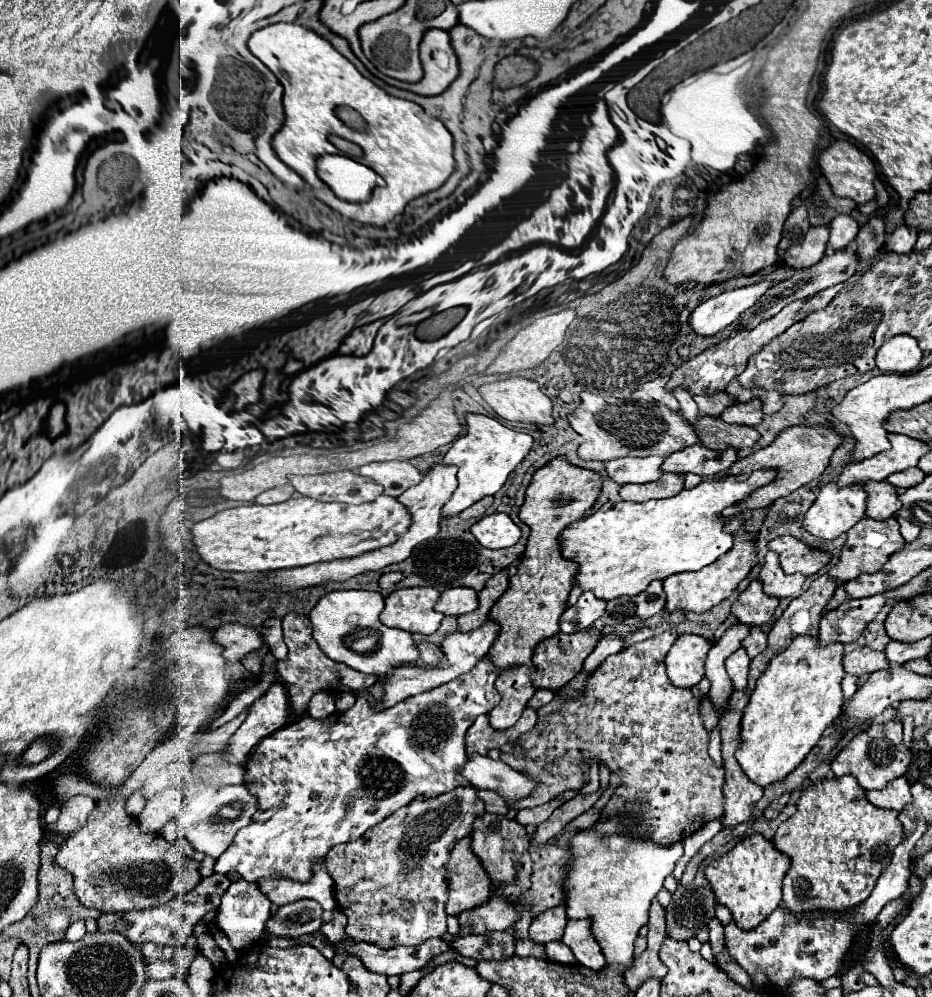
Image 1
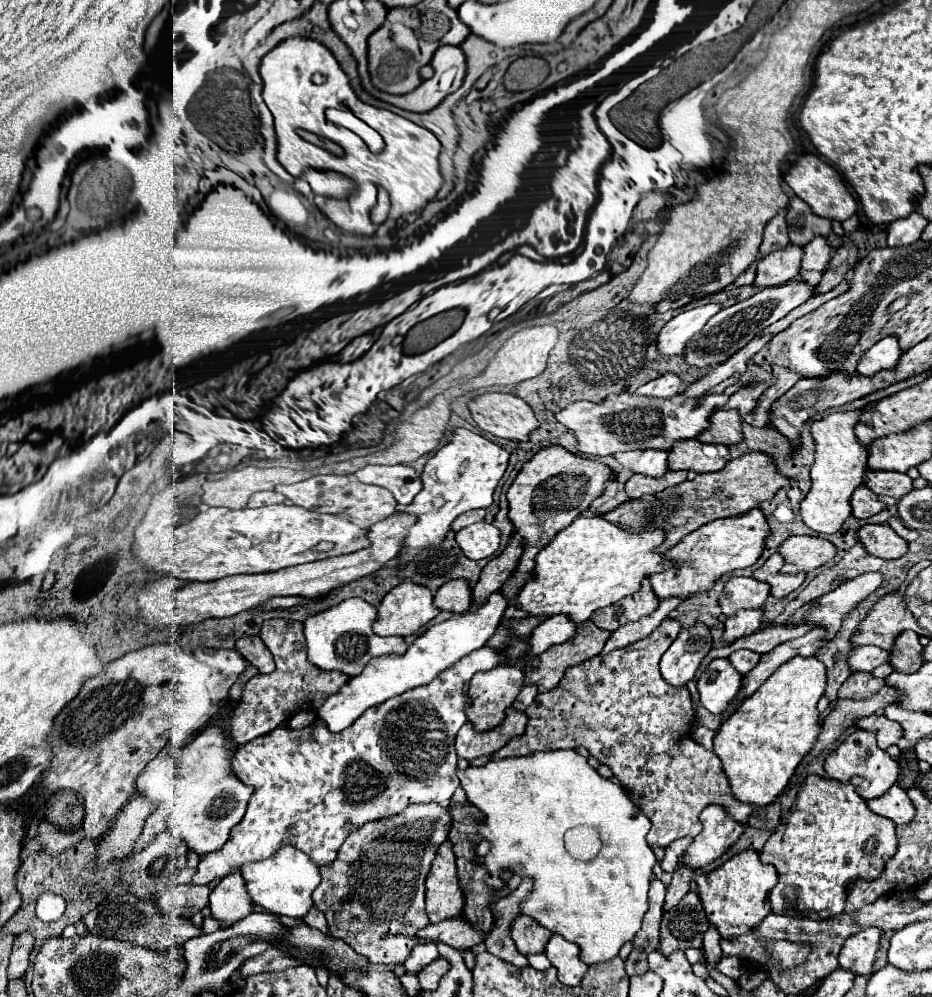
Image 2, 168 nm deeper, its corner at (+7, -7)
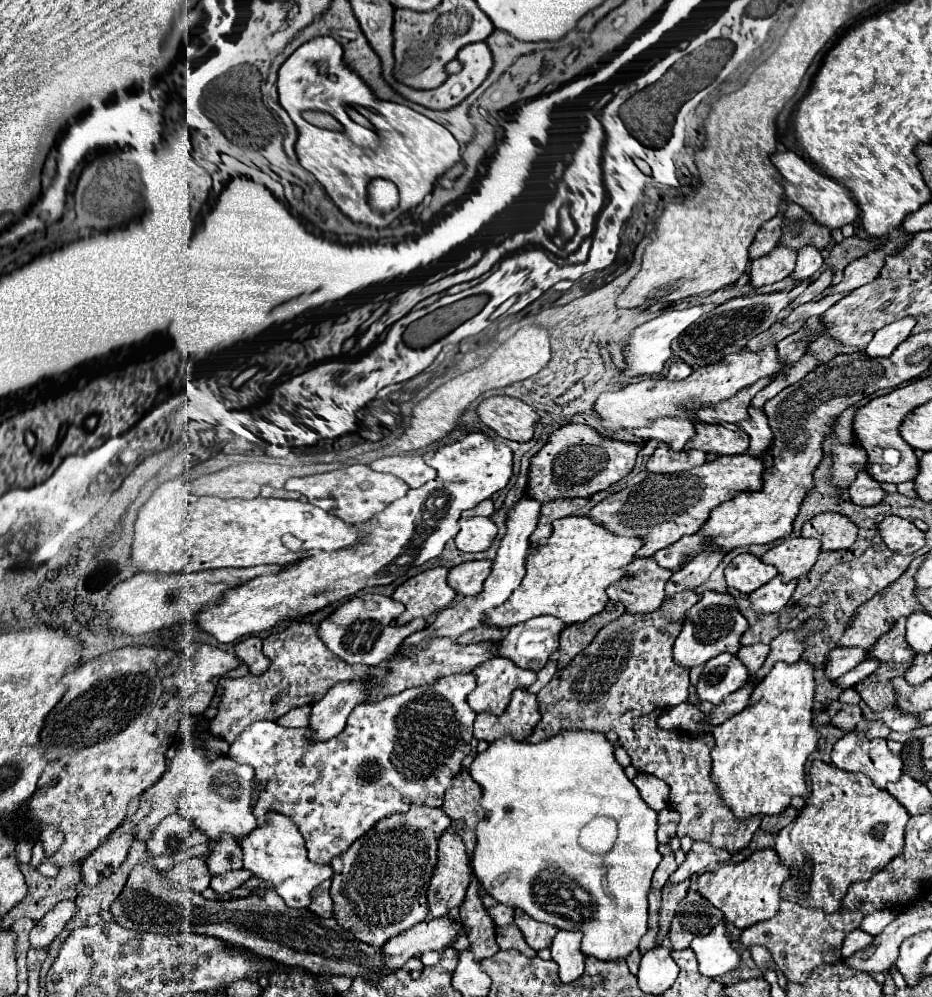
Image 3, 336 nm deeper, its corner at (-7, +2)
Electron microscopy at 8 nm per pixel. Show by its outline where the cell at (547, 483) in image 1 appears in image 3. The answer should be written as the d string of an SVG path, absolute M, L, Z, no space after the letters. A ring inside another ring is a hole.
M566 423L554 431L548 443L530 459L528 493L532 493L542 503L560 497L588 499L626 477L634 467L638 449L642 449L642 443L626 443L602 437L586 423Z

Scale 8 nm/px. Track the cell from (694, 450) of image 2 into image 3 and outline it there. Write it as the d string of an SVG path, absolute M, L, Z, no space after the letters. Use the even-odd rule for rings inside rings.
M696 423L696 437L688 441L686 449L700 449L716 455L740 455L748 449L750 437L736 423Z

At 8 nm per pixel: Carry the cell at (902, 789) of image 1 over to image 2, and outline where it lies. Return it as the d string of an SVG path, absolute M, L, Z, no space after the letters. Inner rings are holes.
M894 784L884 796L866 800L866 804L874 814L890 818L894 824L904 824L914 818L914 806L906 796L906 790L898 784Z

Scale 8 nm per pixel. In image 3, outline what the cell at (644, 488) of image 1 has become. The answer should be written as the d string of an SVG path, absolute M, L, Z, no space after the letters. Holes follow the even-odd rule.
M658 443L654 455L648 459L646 467L650 473L674 473L674 471L688 471L706 463L706 453L702 451L672 451L670 445Z

